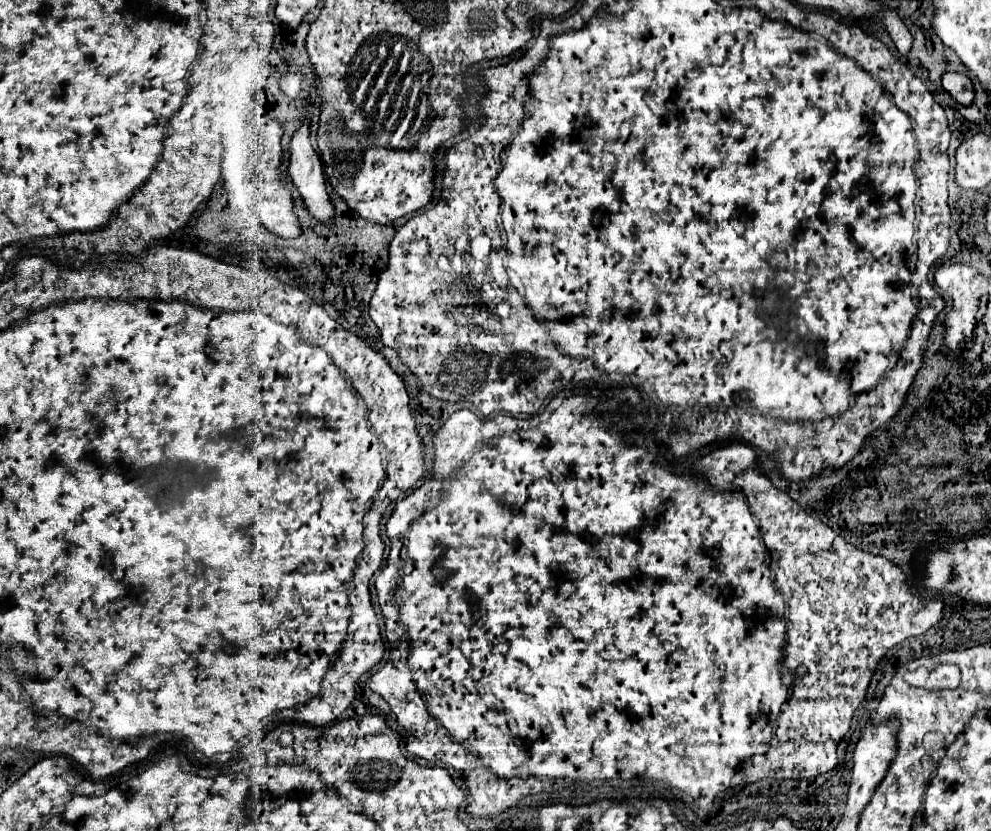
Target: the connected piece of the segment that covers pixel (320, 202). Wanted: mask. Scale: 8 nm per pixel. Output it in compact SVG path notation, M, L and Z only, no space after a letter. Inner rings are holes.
M304 122L290 144L290 176L304 198L304 204L314 220L328 224L334 220L334 206L326 194L322 164L310 144L308 124Z

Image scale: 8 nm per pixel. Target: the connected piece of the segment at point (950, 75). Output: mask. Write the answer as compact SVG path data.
M946 72L942 76L942 88L960 104L968 106L974 100L974 86L972 80L958 72Z

